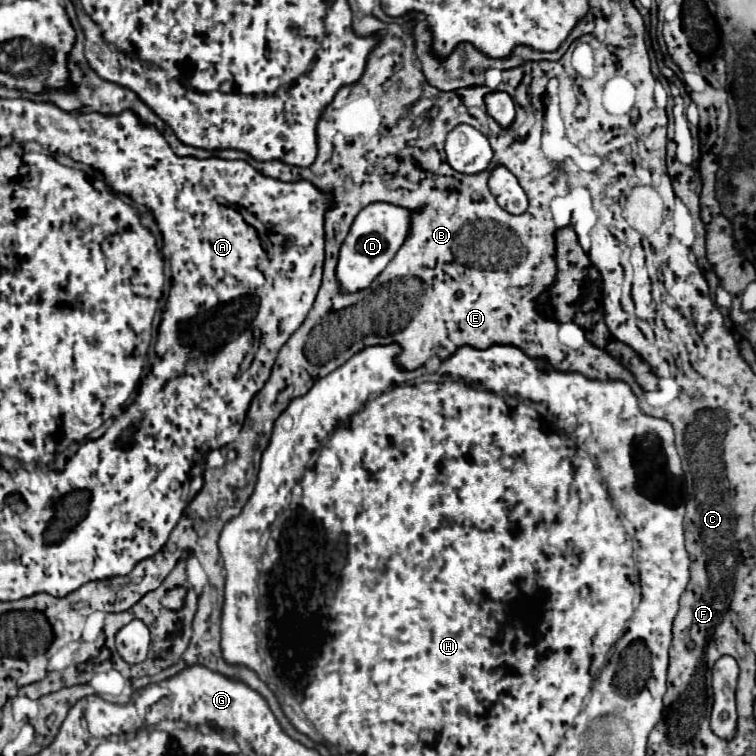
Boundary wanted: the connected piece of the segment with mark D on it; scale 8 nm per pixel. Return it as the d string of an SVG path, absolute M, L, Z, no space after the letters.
M370 203L356 215L348 237L340 245L336 263L336 281L342 293L356 293L360 289L370 287L370 283L384 271L384 267L390 263L390 259L404 243L408 223L410 211L390 203Z

